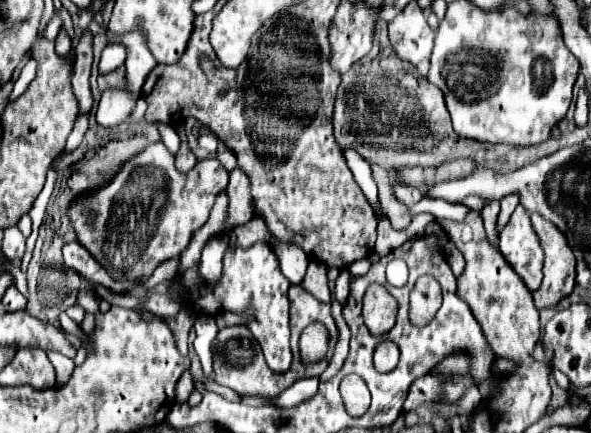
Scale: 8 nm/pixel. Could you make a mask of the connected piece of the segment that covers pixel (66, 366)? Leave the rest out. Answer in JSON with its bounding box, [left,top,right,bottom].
[47,352,75,386]

